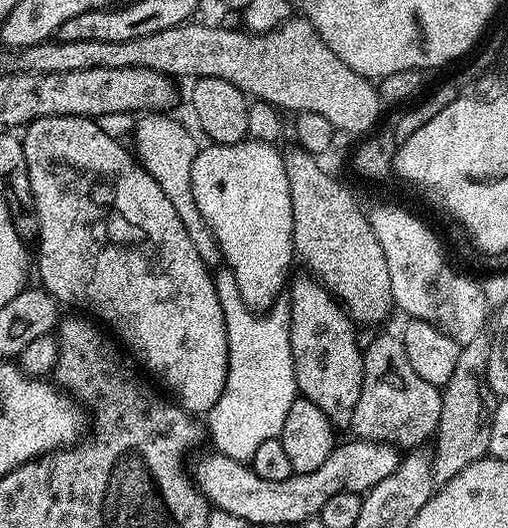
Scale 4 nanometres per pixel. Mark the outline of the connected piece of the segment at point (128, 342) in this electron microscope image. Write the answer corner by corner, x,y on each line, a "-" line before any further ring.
47,115
41,119
32,120
23,128
26,169
30,173
30,189
34,193
34,205
40,226
38,244
40,243
41,280
39,279
39,282
44,290
52,294
52,298
56,300
57,304
69,303
72,309
79,309
81,312
95,317
101,324
108,323
107,330
125,348
128,346
144,362
143,370
145,372
153,371
176,394
173,395
175,402
179,403
185,411
197,417
203,416
212,408
214,401
218,401
218,397
222,397
222,389
228,372
226,323
222,317
222,305
218,305
216,280
213,272
202,261
198,249
194,249
194,241
190,241
190,233
186,233
178,213
174,213
174,205
170,205
170,197
166,197
166,193
162,193
158,181
154,181
154,177
150,177
147,169
140,166
134,158
133,152
129,148
127,151
114,136
107,135
99,127
100,125
97,120
86,119
83,115

